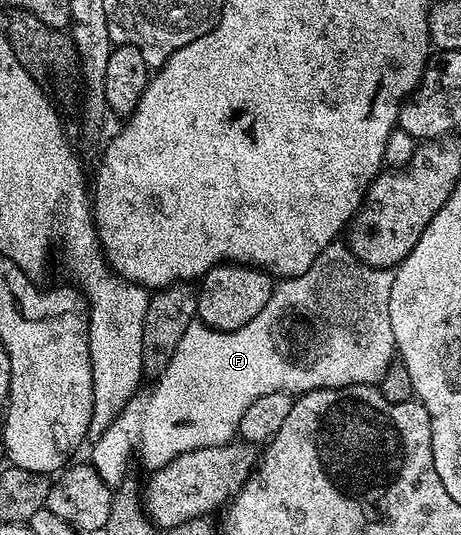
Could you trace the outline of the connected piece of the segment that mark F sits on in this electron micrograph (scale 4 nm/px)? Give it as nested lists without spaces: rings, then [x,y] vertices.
[[[337,242],[326,246],[326,250],[322,250],[322,254],[318,254],[318,258],[314,258],[310,270],[306,270],[297,276],[281,279],[273,287],[270,302],[266,302],[266,306],[262,306],[262,310],[258,310],[258,314],[254,314],[254,318],[250,318],[250,322],[246,322],[246,326],[242,326],[238,330],[223,332],[222,330],[207,328],[199,322],[186,326],[186,334],[182,334],[174,354],[168,360],[168,364],[159,369],[157,376],[160,377],[157,378],[156,385],[153,388],[146,389],[145,392],[143,390],[137,391],[129,397],[124,403],[124,408],[110,422],[110,426],[106,426],[106,430],[93,439],[96,441],[92,444],[90,463],[92,467],[98,470],[100,477],[108,485],[116,486],[116,483],[124,476],[124,467],[131,462],[132,455],[135,452],[140,455],[141,462],[148,467],[148,470],[155,470],[166,466],[172,459],[186,454],[187,451],[196,451],[200,447],[214,447],[216,444],[229,443],[237,435],[240,419],[246,414],[248,405],[271,392],[281,391],[289,394],[303,394],[313,392],[315,388],[345,388],[351,384],[379,385],[380,379],[386,374],[386,370],[392,365],[392,361],[397,355],[394,330],[390,326],[390,286],[392,285],[393,273],[387,268],[371,268],[361,257],[359,260],[356,256],[359,255],[343,243]]]

